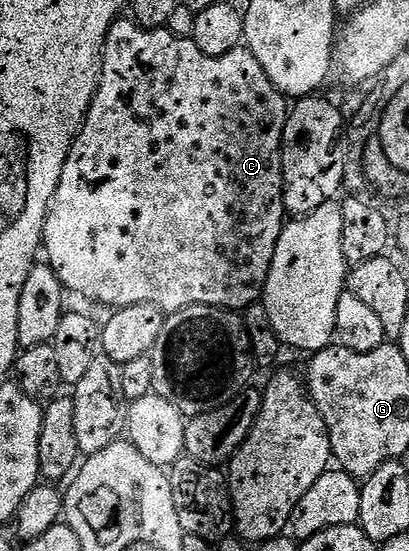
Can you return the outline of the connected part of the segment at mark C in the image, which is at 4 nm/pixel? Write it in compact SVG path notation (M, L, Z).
M120 18L111 25L107 41L103 47L103 75L99 78L99 90L95 94L95 101L91 103L91 109L87 111L82 129L71 149L71 157L67 159L65 170L61 174L61 182L55 191L55 198L51 202L51 215L47 218L47 225L43 231L43 248L45 256L47 252L46 263L57 274L57 278L63 284L68 293L76 292L79 296L84 296L87 300L96 300L99 304L108 304L111 310L120 310L123 308L137 307L139 305L151 305L159 308L164 314L171 312L183 312L186 308L203 310L239 310L235 308L250 309L258 305L264 299L265 289L268 280L271 278L271 263L275 261L275 253L279 251L279 242L283 238L285 227L285 209L284 209L284 187L285 187L285 137L287 121L289 117L289 100L279 92L277 86L270 81L265 70L262 69L260 62L254 57L254 54L246 46L240 46L235 51L224 56L210 57L205 54L195 44L194 39L187 38L182 40L179 36L174 36L171 30L151 31L143 28L136 22L129 21L126 18Z

